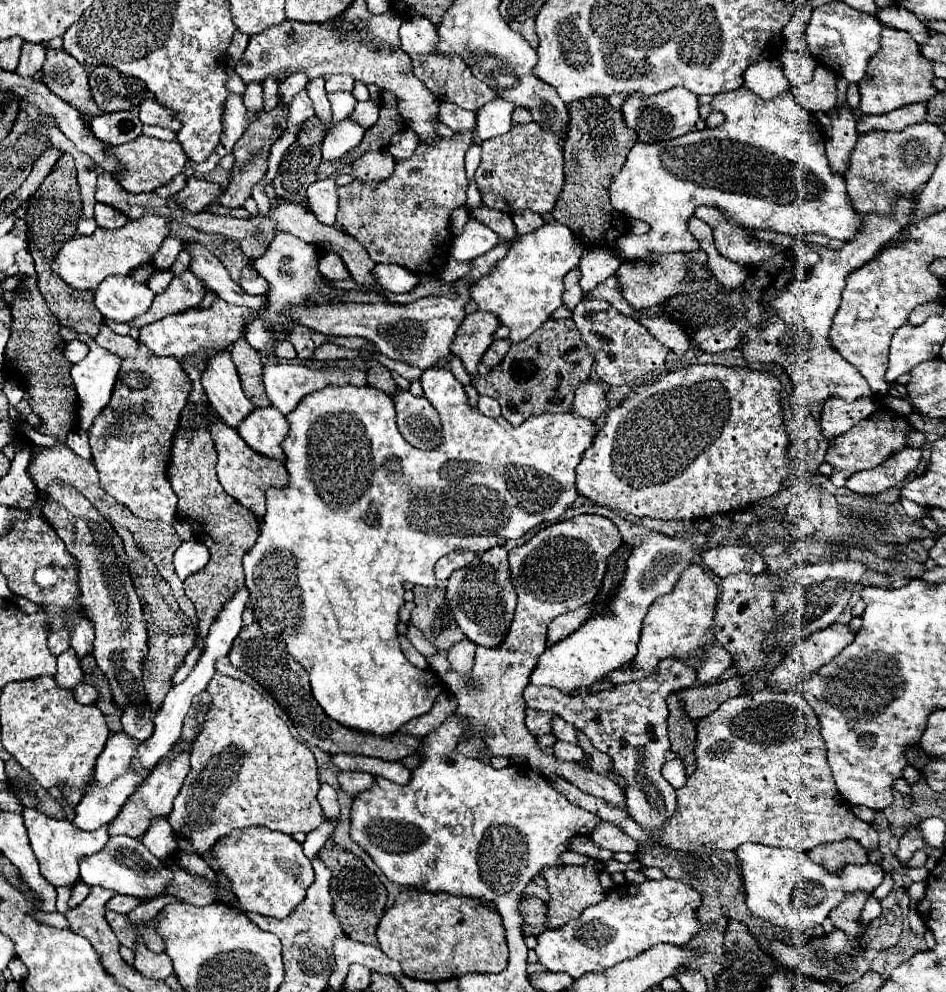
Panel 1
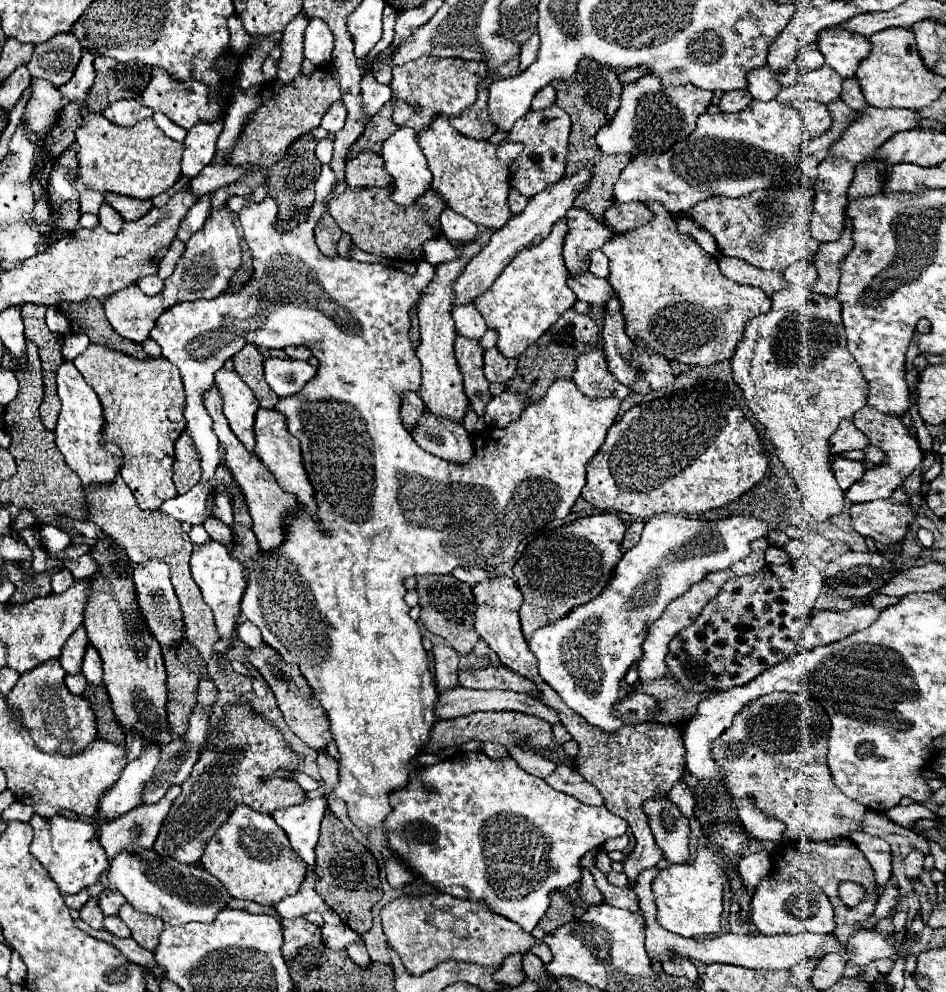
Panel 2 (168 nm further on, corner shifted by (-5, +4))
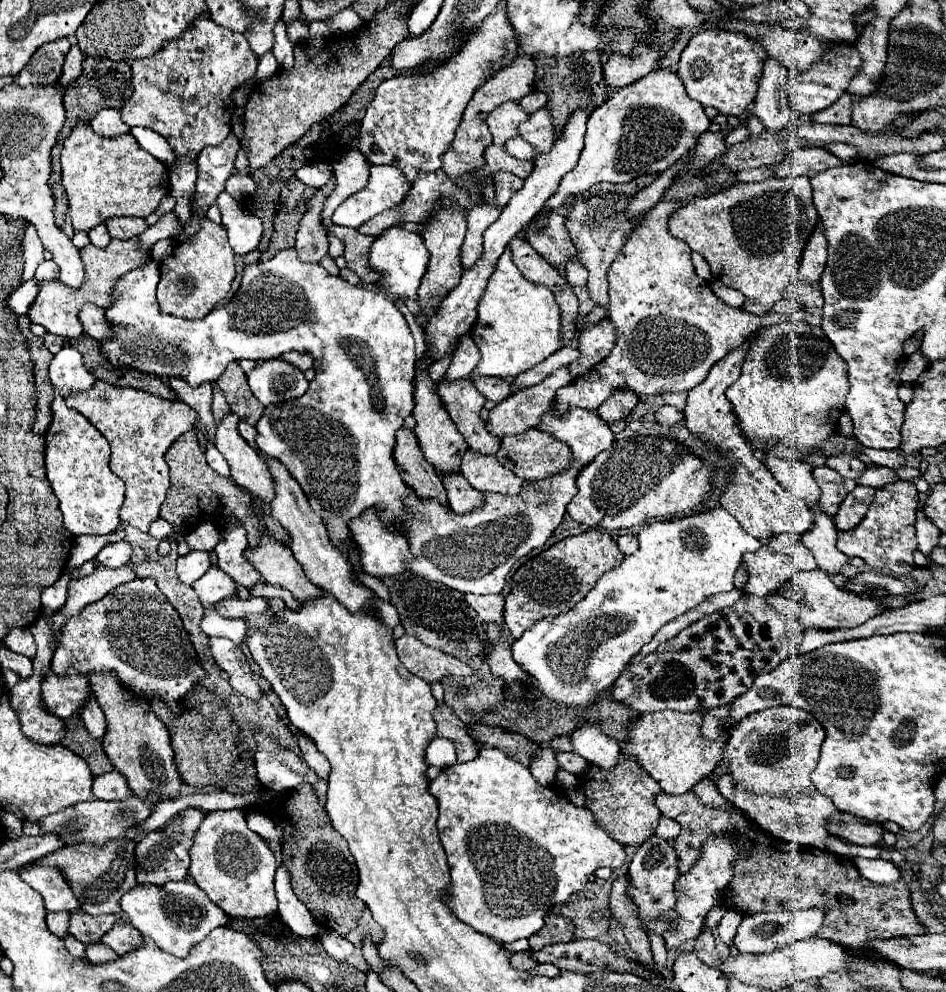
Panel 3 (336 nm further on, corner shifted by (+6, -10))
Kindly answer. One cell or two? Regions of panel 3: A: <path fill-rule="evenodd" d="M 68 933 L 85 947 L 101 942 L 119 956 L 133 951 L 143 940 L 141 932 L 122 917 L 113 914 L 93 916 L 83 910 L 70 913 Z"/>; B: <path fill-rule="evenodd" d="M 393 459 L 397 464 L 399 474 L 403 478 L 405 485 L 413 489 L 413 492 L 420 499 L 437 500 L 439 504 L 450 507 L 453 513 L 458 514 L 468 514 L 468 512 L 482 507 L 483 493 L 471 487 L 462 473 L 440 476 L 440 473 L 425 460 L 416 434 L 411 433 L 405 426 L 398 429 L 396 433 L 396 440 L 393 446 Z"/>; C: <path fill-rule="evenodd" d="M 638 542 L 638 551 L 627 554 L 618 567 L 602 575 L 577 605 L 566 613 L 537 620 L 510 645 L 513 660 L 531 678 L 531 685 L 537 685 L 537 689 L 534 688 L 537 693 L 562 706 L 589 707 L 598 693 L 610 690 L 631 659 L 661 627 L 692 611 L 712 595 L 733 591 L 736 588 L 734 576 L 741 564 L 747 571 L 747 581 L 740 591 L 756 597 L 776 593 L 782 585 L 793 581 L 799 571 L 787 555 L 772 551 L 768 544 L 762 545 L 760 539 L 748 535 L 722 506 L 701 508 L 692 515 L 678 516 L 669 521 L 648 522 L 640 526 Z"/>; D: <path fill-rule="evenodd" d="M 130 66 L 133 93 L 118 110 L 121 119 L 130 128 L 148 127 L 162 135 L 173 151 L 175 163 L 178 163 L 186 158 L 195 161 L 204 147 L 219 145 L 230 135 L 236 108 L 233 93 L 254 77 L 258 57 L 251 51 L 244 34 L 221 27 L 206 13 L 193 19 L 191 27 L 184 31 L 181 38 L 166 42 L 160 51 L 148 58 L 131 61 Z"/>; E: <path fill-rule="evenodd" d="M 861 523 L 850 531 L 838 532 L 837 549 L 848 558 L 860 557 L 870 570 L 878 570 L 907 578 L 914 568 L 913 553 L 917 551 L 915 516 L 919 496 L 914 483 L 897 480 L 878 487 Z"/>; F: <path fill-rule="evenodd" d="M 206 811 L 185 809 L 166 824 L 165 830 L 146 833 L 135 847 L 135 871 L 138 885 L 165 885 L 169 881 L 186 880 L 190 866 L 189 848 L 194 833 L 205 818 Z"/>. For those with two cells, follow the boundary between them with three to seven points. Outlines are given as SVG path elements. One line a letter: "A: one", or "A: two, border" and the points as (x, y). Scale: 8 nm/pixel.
A: two, border (121, 919), (118, 919), (112, 925), (100, 941)
B: two, border (442, 476), (441, 482), (444, 486), (449, 506)
C: two, border (762, 546), (755, 550), (747, 551), (741, 557), (742, 563)
D: one
E: one
F: one

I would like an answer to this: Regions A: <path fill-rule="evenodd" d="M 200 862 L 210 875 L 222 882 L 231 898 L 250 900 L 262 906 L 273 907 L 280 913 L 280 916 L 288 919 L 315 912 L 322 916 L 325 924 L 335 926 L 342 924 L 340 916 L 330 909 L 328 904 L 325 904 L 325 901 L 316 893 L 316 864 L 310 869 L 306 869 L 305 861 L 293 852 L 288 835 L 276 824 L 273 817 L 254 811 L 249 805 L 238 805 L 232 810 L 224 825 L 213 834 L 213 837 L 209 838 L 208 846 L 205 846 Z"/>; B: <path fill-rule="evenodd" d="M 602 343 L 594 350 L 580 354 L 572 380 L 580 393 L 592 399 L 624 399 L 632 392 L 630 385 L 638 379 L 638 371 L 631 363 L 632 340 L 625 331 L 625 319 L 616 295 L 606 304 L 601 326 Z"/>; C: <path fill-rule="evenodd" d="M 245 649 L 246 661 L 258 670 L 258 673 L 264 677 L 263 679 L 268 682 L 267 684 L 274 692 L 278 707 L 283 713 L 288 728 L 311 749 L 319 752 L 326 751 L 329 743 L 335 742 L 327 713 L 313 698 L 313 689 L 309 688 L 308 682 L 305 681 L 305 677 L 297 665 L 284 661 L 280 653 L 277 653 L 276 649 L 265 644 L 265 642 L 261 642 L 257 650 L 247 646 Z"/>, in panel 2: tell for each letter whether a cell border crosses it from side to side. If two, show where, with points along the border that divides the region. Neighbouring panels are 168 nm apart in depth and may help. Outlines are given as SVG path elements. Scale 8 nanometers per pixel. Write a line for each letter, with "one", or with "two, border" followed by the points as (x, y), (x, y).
A: two, border (306, 869), (304, 879), (297, 891), (272, 906)
B: two, border (601, 344), (609, 372), (621, 383), (628, 386)
C: one

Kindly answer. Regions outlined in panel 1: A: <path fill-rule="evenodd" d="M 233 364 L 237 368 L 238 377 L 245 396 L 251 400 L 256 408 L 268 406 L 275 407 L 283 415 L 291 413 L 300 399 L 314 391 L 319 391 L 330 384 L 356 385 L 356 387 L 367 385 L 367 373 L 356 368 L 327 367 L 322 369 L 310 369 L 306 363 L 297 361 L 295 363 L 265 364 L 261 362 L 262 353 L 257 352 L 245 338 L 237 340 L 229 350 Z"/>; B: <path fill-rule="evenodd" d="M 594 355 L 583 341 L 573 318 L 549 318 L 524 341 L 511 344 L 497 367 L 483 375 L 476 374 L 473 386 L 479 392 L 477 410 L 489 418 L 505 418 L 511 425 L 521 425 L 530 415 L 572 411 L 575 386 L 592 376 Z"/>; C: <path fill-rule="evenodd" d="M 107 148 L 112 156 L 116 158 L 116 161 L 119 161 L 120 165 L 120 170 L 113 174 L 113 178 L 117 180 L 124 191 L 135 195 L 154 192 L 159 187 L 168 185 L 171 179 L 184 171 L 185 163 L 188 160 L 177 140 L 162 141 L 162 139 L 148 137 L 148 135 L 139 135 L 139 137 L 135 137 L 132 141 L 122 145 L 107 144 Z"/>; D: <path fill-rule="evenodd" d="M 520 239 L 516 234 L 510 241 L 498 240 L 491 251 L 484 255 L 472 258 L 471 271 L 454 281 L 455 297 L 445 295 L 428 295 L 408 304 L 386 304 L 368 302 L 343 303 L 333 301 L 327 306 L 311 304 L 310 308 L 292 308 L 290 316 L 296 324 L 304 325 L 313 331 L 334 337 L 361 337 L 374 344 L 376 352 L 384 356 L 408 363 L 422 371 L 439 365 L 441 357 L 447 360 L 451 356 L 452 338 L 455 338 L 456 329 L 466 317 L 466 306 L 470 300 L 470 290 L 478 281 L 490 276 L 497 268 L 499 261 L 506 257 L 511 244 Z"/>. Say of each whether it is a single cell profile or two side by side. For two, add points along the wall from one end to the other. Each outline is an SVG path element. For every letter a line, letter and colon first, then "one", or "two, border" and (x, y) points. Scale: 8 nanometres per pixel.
A: two, border (263, 365), (261, 379), (265, 394), (271, 405)
B: two, border (479, 395), (491, 396), (498, 403), (501, 416)
C: one
D: one

